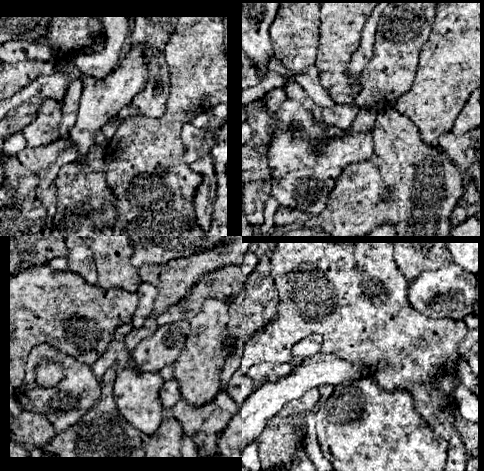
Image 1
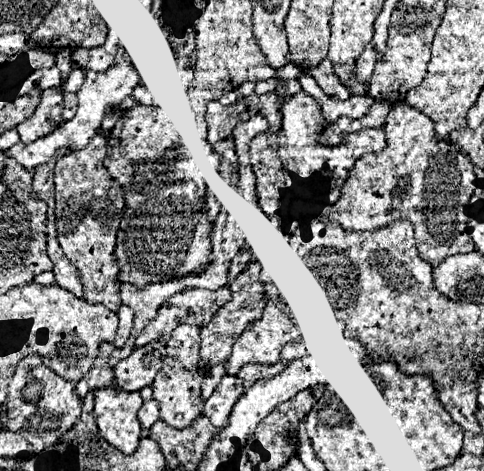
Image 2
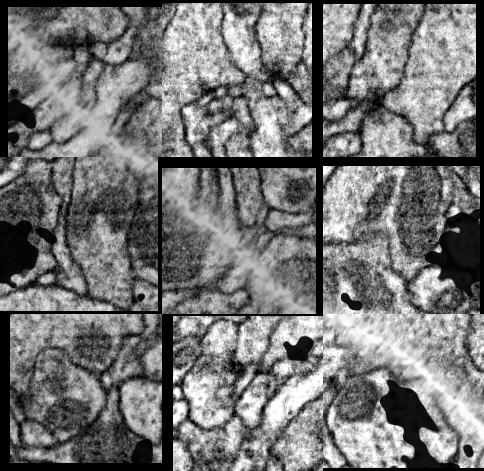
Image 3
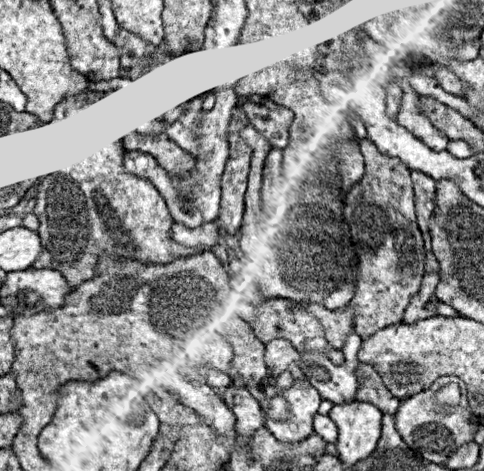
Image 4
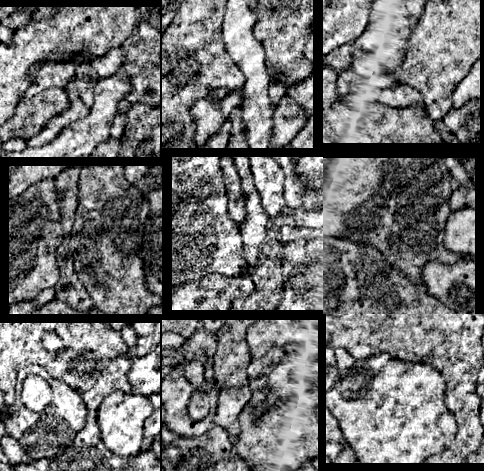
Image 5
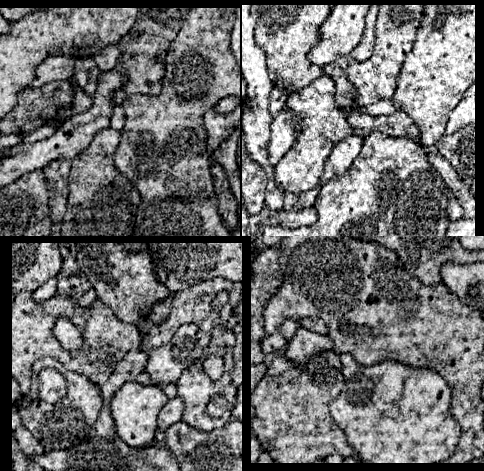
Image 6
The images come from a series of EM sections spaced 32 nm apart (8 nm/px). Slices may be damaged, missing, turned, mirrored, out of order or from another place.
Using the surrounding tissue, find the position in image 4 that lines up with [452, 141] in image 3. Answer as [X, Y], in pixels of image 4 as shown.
[15, 120]

